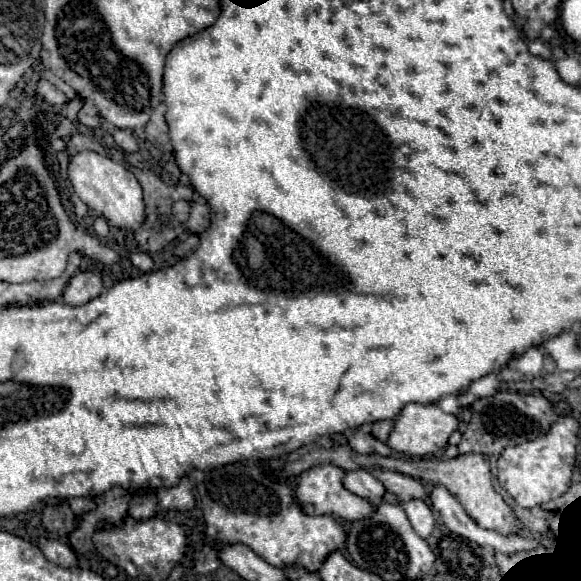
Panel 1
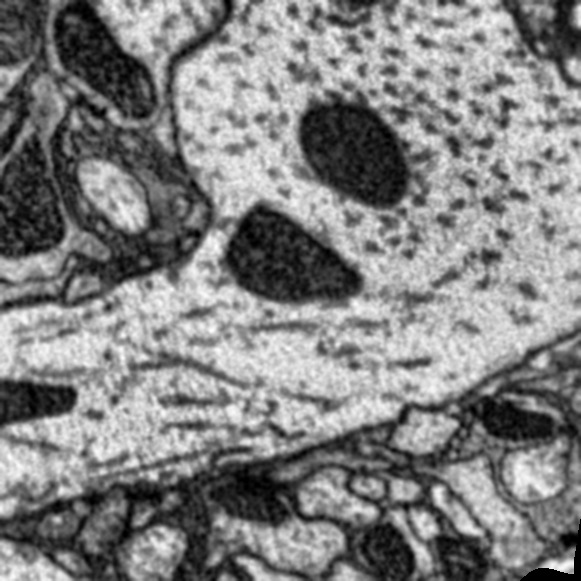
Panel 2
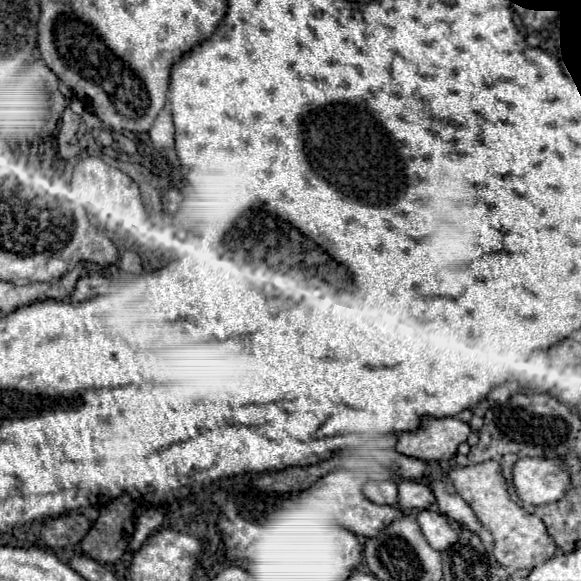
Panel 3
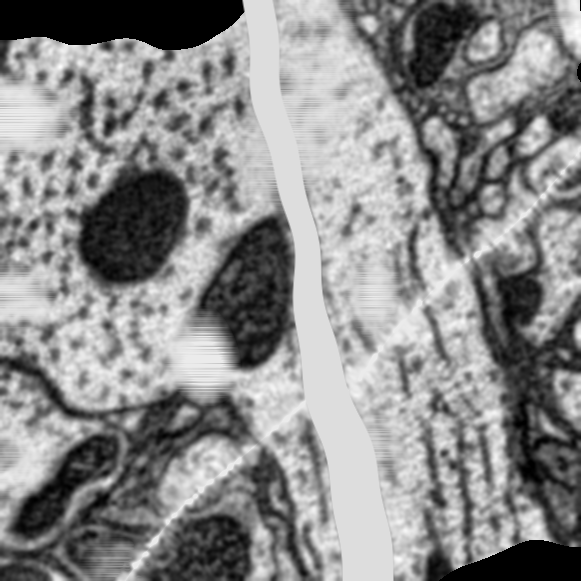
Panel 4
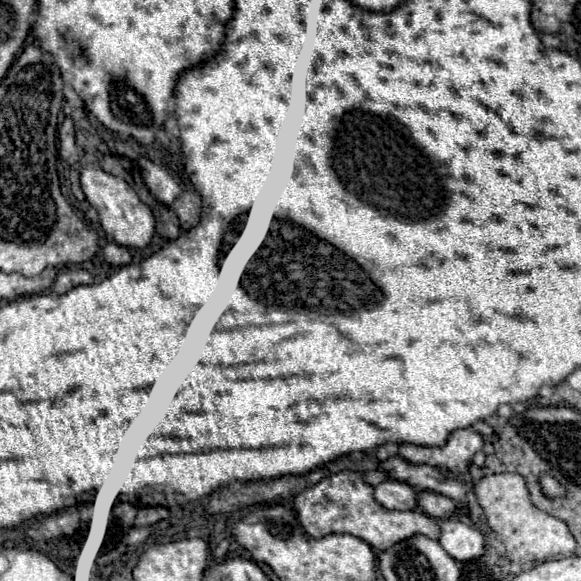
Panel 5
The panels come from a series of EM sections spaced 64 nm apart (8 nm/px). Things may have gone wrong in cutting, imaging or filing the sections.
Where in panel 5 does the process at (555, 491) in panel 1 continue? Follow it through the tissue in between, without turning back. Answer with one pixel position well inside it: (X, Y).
(550, 487)

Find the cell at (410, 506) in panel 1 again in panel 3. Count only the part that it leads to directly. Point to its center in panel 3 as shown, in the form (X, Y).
(435, 527)

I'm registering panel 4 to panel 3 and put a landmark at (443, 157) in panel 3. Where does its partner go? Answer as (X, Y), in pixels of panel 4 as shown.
(126, 146)

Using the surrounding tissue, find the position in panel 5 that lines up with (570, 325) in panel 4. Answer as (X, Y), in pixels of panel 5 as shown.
(248, 563)

